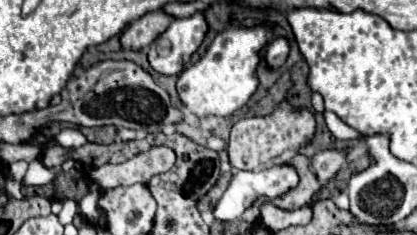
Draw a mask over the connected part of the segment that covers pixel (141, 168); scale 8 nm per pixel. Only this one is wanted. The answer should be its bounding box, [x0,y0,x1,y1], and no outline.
[90,147,174,189]

